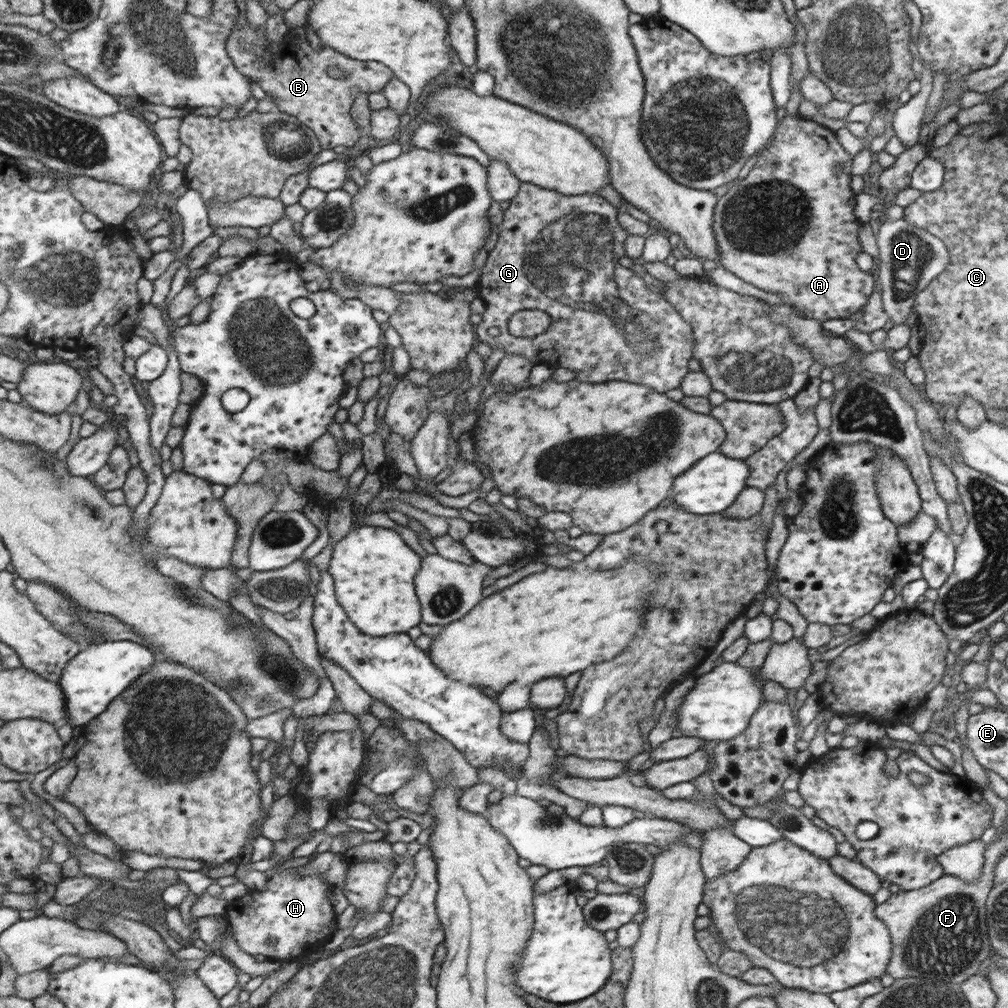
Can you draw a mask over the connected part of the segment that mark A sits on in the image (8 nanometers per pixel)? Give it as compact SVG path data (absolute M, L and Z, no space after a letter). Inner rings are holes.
M799 115L783 116L773 143L757 156L749 174L717 199L712 229L719 264L743 282L778 294L782 302L790 302L807 319L847 319L849 314L857 312L871 294L873 278L855 264L855 256L861 252L857 240L861 226L855 216L851 218L851 159L827 127ZM837 165L840 171L835 174Z

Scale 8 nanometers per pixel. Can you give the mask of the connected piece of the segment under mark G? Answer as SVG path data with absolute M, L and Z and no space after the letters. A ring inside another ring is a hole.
M521 183L517 194L509 199L509 206L503 211L501 223L498 226L497 242L486 257L481 267L481 275L475 284L476 294L482 300L485 310L481 314L481 321L477 324L477 340L485 342L489 348L502 348L506 354L518 354L533 363L544 363L553 368L569 368L575 372L575 380L583 383L603 383L609 380L623 380L627 383L639 384L657 393L678 388L681 380L689 374L689 364L693 364L694 346L696 337L693 327L680 316L667 299L659 293L651 294L645 287L640 275L634 274L631 269L621 267L619 258L625 255L624 244L627 232L617 223L617 210L604 198L597 194L583 194L565 196L549 189L539 188L530 183ZM520 310L542 310L549 315L550 323L545 331L537 336L519 338L508 333L508 320L514 312Z

